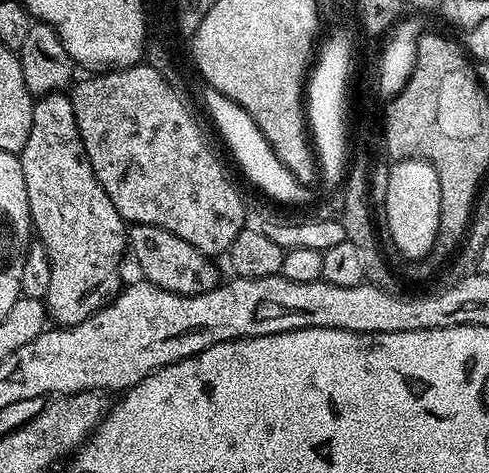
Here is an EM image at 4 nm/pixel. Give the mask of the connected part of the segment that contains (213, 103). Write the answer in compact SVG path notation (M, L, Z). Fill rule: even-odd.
M206 91L205 104L209 107L209 116L213 119L215 127L221 131L227 147L233 151L239 167L245 171L245 176L261 192L266 192L273 200L281 204L301 204L308 196L310 189L294 178L291 170L283 166L283 162L273 153L273 147L267 142L267 138L259 130L259 126L249 115L233 100L228 100L223 93Z

